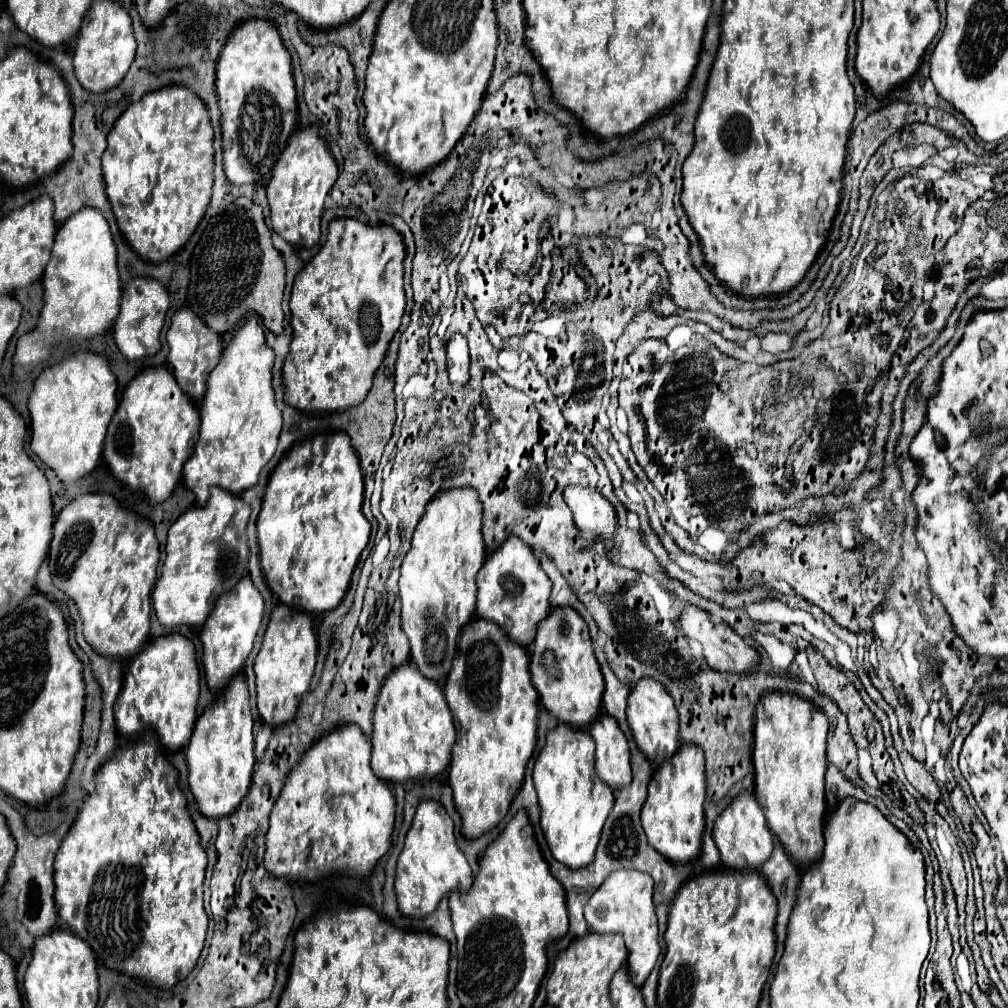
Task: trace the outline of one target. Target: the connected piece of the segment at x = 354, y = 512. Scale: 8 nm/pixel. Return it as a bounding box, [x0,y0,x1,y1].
[256,431,370,613]

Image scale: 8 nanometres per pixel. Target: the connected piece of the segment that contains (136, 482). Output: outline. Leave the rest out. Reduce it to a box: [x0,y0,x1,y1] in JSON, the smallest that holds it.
[102,365,198,503]

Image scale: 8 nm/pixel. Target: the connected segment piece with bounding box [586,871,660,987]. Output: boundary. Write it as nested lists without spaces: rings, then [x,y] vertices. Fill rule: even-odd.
[[[614,871],[590,897],[586,905],[586,923],[590,931],[620,933],[624,937],[628,949],[628,975],[632,983],[642,987],[660,955],[658,921],[652,903],[652,877],[642,871]]]

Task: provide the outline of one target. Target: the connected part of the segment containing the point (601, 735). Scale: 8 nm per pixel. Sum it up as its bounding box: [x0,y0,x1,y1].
[590,713,632,787]

